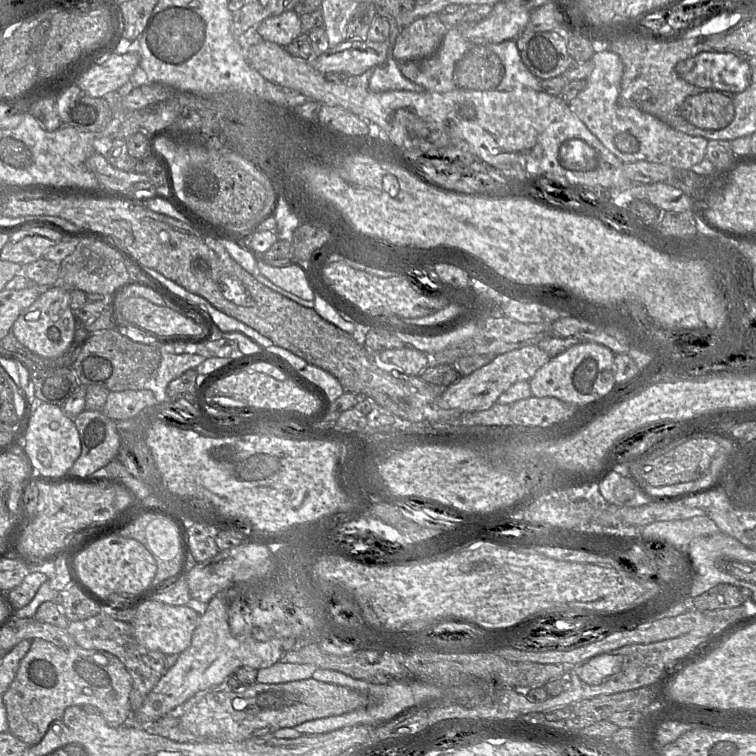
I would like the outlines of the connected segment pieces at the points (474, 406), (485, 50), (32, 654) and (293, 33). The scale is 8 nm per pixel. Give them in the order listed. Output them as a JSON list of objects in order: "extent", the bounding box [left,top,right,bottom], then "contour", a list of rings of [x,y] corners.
[{"extent":[438,344,550,412],"contour":[[[537,344],[496,355],[488,364],[447,386],[438,397],[438,406],[442,409],[457,409],[462,412],[477,412],[489,409],[499,396],[518,381],[530,380],[536,371],[550,360],[550,356]]]},{"extent":[453,45,503,90],"contour":[[[472,45],[453,72],[456,87],[470,90],[495,90],[503,77],[502,61],[485,45]]]},{"extent":[3,639,132,746],"contour":[[[32,639],[14,680],[3,694],[8,731],[29,746],[36,745],[50,724],[73,705],[94,706],[111,727],[129,724],[131,690],[132,678],[115,655],[78,645],[63,649],[44,639]]]},{"extent":[257,10,302,47],"contour":[[[294,10],[278,16],[269,16],[257,25],[263,40],[285,47],[302,33],[300,15]]]}]

